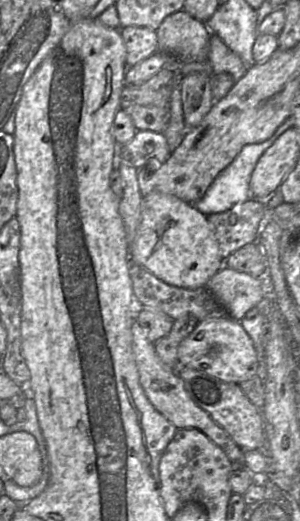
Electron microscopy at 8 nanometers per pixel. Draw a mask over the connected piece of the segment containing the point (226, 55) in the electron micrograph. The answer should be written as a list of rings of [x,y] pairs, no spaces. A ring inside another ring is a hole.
[[[210,34],[207,60],[212,74],[227,72],[238,82],[248,70],[248,66],[216,34]]]

